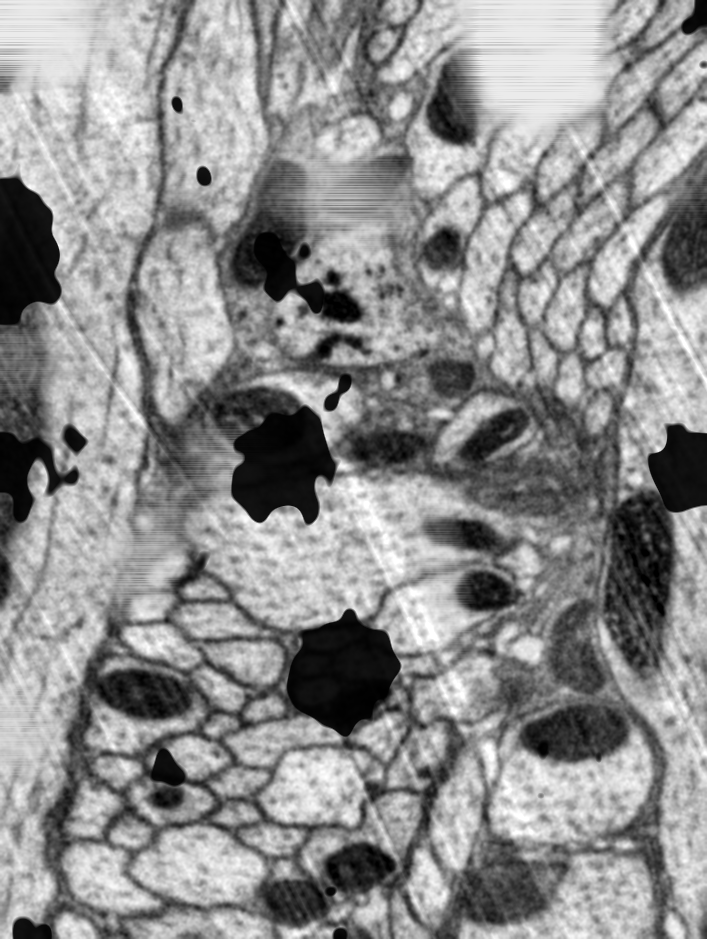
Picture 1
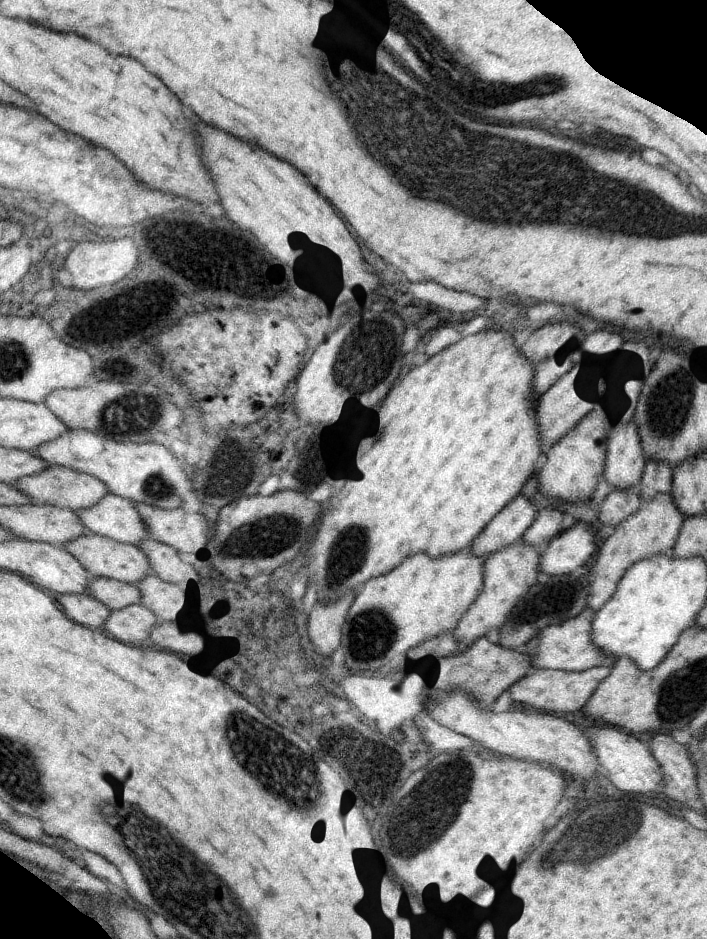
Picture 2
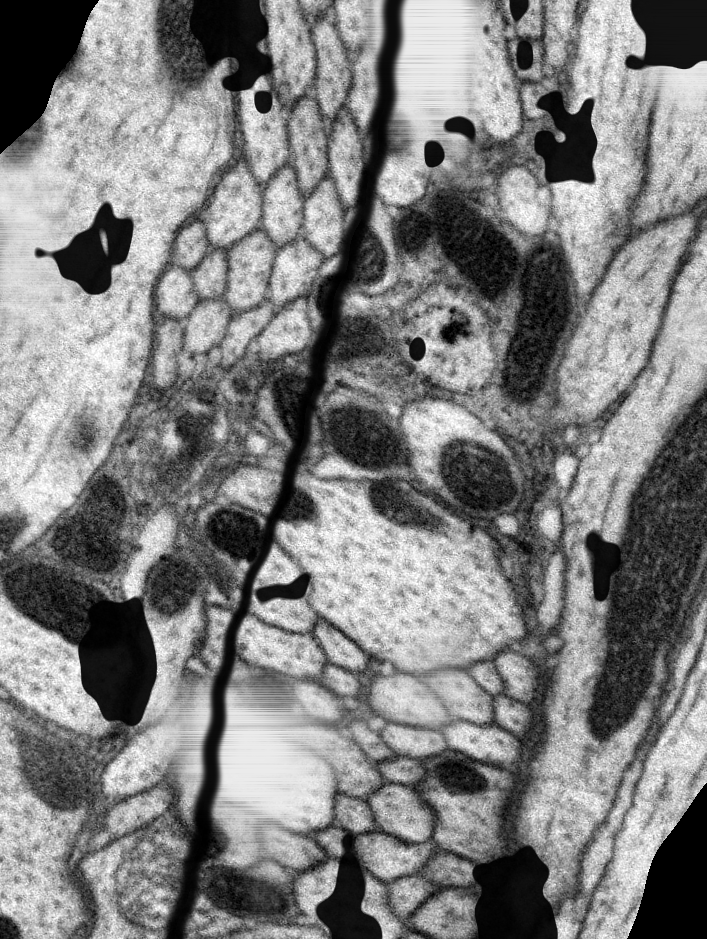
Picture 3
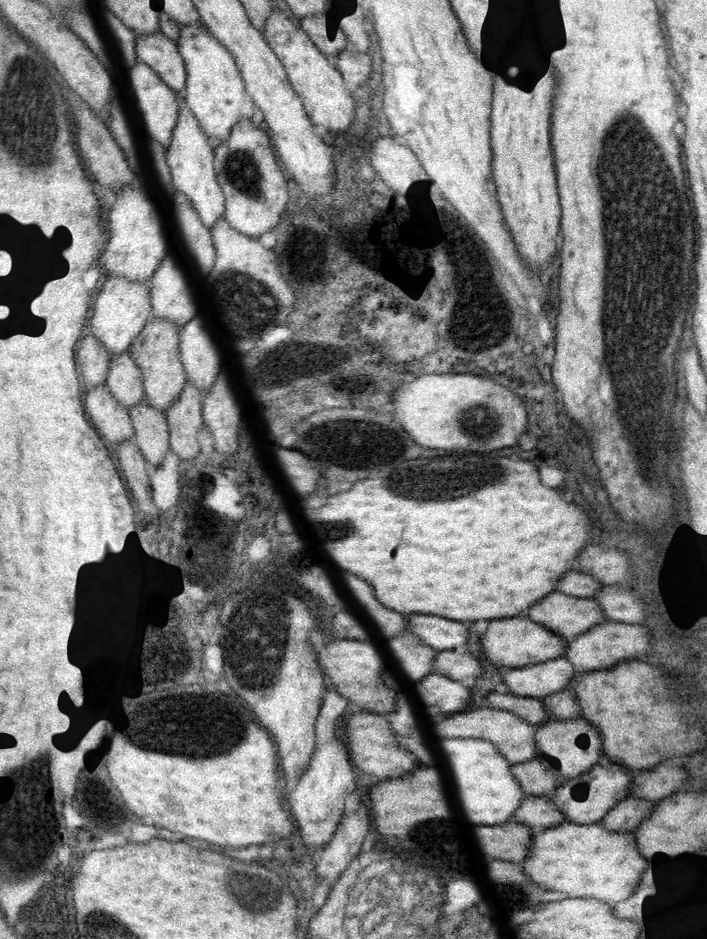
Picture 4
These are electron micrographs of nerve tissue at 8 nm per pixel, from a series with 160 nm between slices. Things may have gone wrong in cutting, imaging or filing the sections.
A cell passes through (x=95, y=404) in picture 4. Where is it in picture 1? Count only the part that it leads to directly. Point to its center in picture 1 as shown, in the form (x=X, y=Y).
(x=608, y=371)

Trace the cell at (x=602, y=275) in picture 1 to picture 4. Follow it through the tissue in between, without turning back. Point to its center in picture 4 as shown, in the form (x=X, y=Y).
(x=119, y=314)

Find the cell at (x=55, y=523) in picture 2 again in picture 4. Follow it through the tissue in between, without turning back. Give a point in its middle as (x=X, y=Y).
(x=175, y=298)

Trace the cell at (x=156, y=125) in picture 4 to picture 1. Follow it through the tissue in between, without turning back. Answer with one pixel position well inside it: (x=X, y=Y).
(x=642, y=6)

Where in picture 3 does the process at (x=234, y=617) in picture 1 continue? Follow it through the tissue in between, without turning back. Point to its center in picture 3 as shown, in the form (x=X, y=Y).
(x=461, y=698)

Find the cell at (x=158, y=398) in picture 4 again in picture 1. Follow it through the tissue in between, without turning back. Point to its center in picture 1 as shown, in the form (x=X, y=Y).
(x=566, y=312)

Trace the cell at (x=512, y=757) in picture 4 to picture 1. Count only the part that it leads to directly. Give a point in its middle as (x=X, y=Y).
(x=260, y=746)

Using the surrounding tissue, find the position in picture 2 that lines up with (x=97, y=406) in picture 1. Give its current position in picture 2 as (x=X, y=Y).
(x=431, y=243)

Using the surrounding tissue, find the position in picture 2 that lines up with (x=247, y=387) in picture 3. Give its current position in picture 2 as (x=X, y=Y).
(x=242, y=577)

